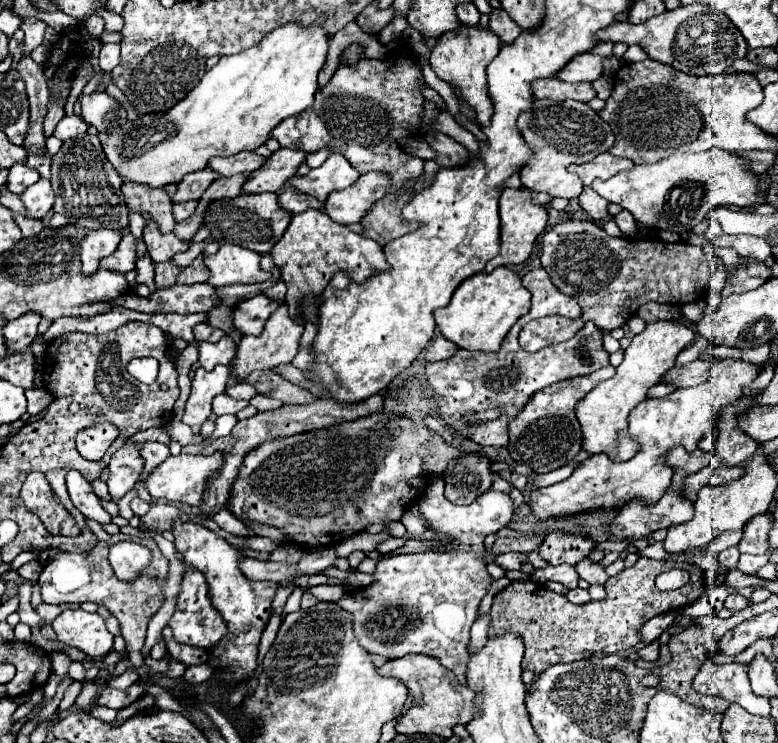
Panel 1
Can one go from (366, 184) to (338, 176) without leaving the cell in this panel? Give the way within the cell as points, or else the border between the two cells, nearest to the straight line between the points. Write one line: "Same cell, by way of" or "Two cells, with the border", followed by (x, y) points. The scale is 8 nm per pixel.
Two cells, with the border (324, 203), (333, 191), (348, 188), (348, 186), (350, 186), (350, 184), (353, 184), (361, 175)

